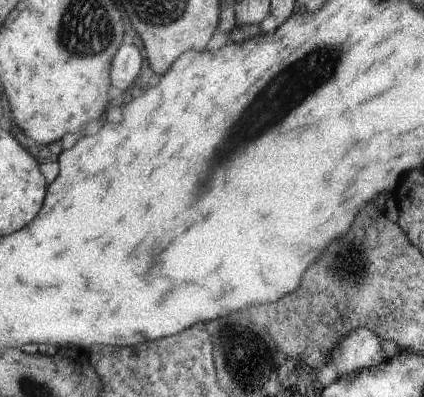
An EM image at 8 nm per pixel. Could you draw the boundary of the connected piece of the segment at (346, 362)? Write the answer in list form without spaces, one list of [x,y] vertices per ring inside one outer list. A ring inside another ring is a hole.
[[[356,329],[344,341],[340,341],[328,363],[337,367],[338,379],[348,375],[358,375],[364,369],[372,369],[384,362],[382,339],[371,330]]]

